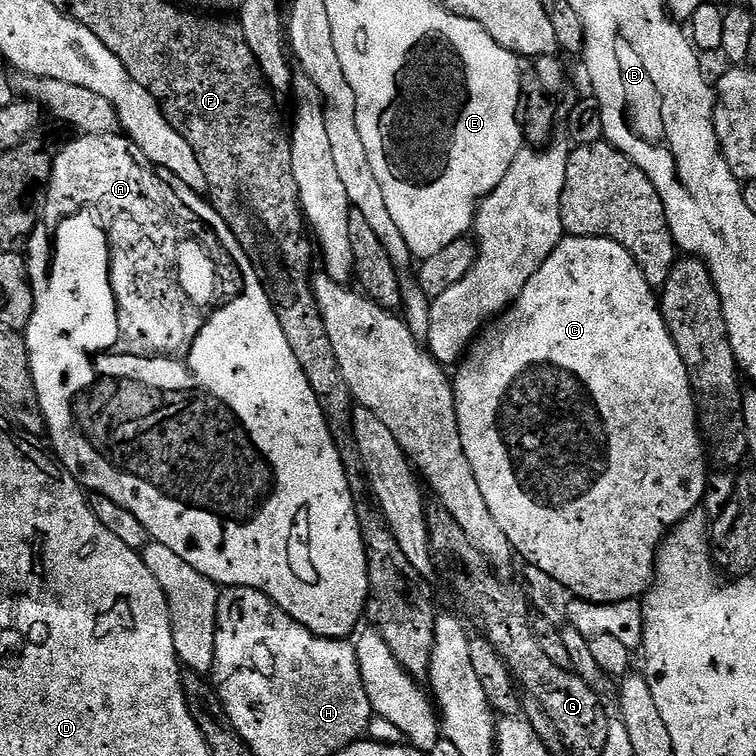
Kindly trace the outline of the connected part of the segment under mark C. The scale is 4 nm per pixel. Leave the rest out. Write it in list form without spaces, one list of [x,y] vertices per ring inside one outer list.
[[[565,235],[557,248],[550,254],[550,258],[546,258],[546,262],[542,262],[542,266],[536,271],[534,278],[530,278],[530,282],[526,282],[526,287],[522,290],[522,294],[518,294],[515,304],[507,312],[491,321],[481,331],[480,335],[472,341],[466,355],[459,361],[456,370],[456,376],[454,372],[454,391],[462,450],[466,450],[466,458],[470,458],[470,466],[474,466],[474,478],[478,478],[482,498],[486,498],[486,506],[490,506],[490,514],[494,514],[494,522],[498,522],[498,526],[502,526],[502,534],[506,534],[506,538],[511,542],[513,553],[519,559],[521,556],[525,560],[523,562],[525,565],[538,570],[546,570],[546,574],[550,574],[550,578],[558,578],[558,582],[562,582],[562,586],[566,586],[572,592],[573,597],[588,600],[590,603],[620,603],[626,602],[627,599],[643,597],[644,593],[652,586],[656,574],[656,553],[659,552],[664,537],[677,524],[681,524],[690,513],[701,507],[700,503],[704,500],[704,491],[708,488],[710,460],[706,455],[706,445],[700,431],[698,405],[696,396],[692,392],[692,383],[690,382],[690,374],[686,370],[686,362],[682,362],[682,354],[678,354],[678,346],[674,346],[674,338],[670,338],[670,330],[666,326],[664,315],[660,313],[660,301],[657,293],[650,286],[650,282],[646,282],[646,274],[642,274],[638,262],[634,262],[631,254],[622,246],[618,246],[618,242],[614,242],[610,238]]]

